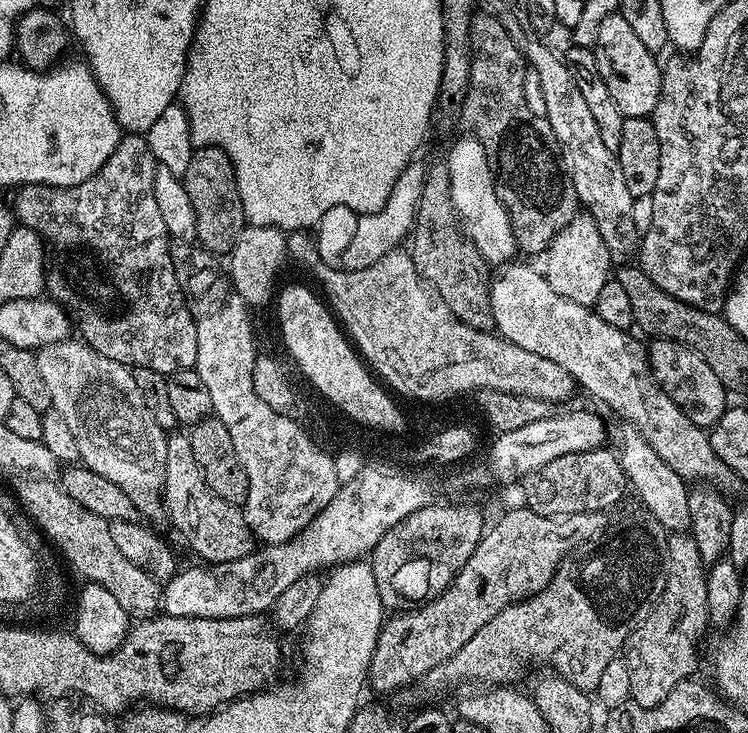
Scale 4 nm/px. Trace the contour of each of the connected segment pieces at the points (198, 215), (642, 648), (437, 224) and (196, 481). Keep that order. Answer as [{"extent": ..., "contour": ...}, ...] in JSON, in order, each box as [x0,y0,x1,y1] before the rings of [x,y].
[{"extent":[182,146,246,254],"contour":[[[214,146],[195,149],[190,158],[190,166],[186,166],[186,174],[182,179],[186,194],[190,194],[190,206],[194,206],[198,244],[211,254],[231,253],[246,227],[246,221],[242,198],[238,194],[236,171],[226,150]]]},{"extent":[622,532,710,708],"contour":[[[688,532],[667,537],[664,554],[664,589],[647,618],[628,636],[622,657],[630,674],[631,703],[643,708],[658,706],[684,680],[695,677],[696,643],[710,628],[708,619],[708,568],[702,562],[698,542]]]},{"extent":[410,162,494,331],"contour":[[[440,162],[440,164],[432,165],[429,163],[425,167],[423,188],[418,200],[415,224],[410,238],[411,242],[412,261],[414,266],[417,267],[418,274],[422,276],[424,281],[429,281],[438,290],[439,296],[446,302],[446,306],[451,310],[451,313],[464,325],[480,331],[489,331],[494,326],[494,322],[488,294],[490,287],[488,273],[486,274],[488,263],[460,226],[454,210],[453,199],[450,198],[450,178],[447,163]]]},{"extent":[162,435,254,565],"contour":[[[174,435],[168,436],[162,485],[162,507],[167,519],[172,519],[173,526],[184,535],[185,542],[201,556],[201,561],[209,565],[249,555],[253,551],[254,537],[244,520],[243,511],[237,505],[218,498],[205,486],[187,435]]]}]

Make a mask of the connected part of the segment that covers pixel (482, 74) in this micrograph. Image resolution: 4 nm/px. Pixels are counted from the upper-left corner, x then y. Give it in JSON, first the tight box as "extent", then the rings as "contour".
{"extent":[458,15,578,253],"contour":[[[473,15],[472,18],[472,61],[468,78],[468,93],[463,104],[459,105],[458,116],[464,119],[471,135],[486,150],[486,158],[496,178],[496,187],[500,193],[500,201],[506,206],[512,218],[512,229],[517,249],[523,252],[547,253],[553,238],[560,233],[578,215],[576,191],[572,185],[571,175],[562,163],[560,143],[545,116],[534,114],[530,106],[526,106],[526,90],[524,89],[524,73],[526,61],[517,41],[509,36],[504,25],[495,15]]]}

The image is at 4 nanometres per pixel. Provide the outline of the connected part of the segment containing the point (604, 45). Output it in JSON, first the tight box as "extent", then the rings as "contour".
{"extent":[594,12,662,117],"contour":[[[619,12],[610,14],[610,18],[602,18],[598,26],[598,38],[594,45],[598,74],[602,74],[602,82],[606,82],[606,90],[610,90],[610,98],[614,98],[614,106],[624,117],[651,117],[658,106],[660,85],[662,83],[662,64],[657,57],[634,34],[634,29],[622,18]]]}

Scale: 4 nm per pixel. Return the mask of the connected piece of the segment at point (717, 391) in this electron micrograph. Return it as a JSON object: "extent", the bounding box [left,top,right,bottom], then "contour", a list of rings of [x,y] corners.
{"extent":[647,339,730,429],"contour":[[[653,339],[647,345],[648,364],[652,367],[652,376],[659,382],[660,388],[672,401],[684,411],[699,428],[711,429],[713,424],[722,418],[722,414],[730,407],[730,392],[718,380],[714,371],[694,350],[678,341]]]}

